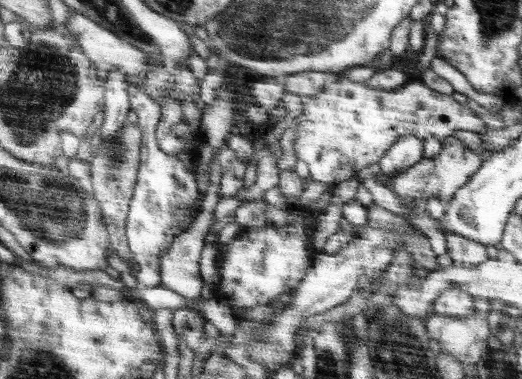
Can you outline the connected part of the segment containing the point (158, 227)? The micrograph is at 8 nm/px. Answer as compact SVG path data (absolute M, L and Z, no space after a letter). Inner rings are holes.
M139 86L131 87L129 94L134 116L145 131L145 142L142 146L141 173L127 230L130 248L142 268L138 273L138 284L141 288L150 288L161 284L161 258L165 256L166 249L177 240L177 236L181 236L194 224L196 214L202 210L204 195L202 186L198 186L198 174L190 174L189 168L180 158L174 154L165 154L158 148L155 128L160 120L162 107ZM194 207L197 207L197 211Z

